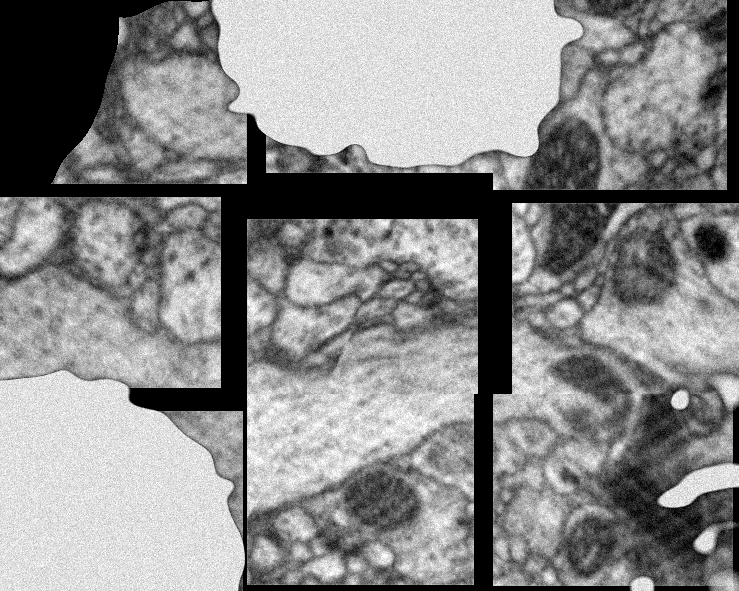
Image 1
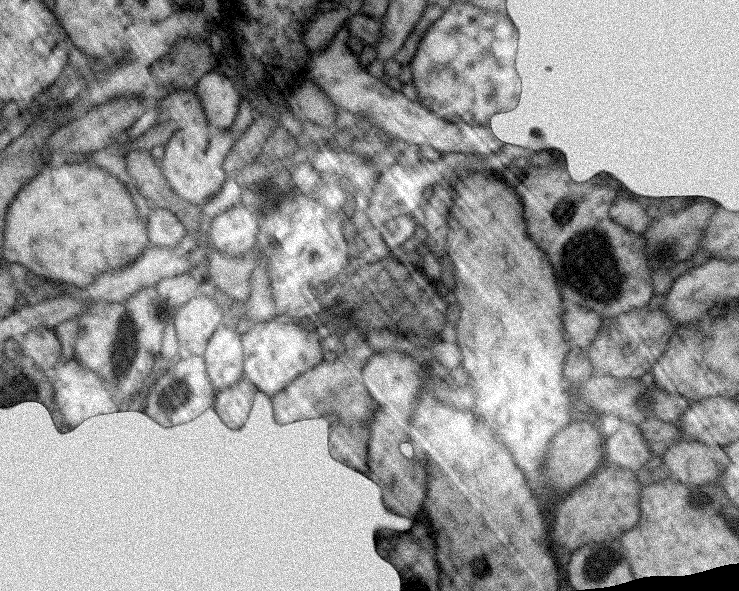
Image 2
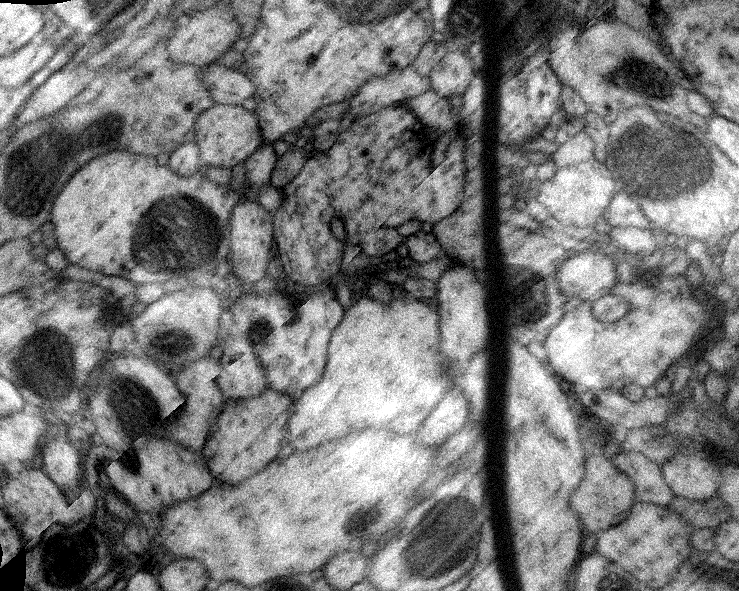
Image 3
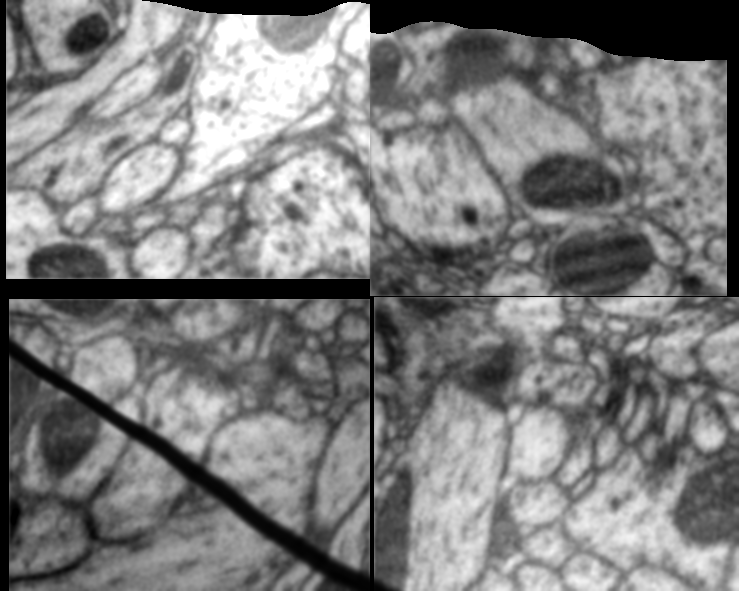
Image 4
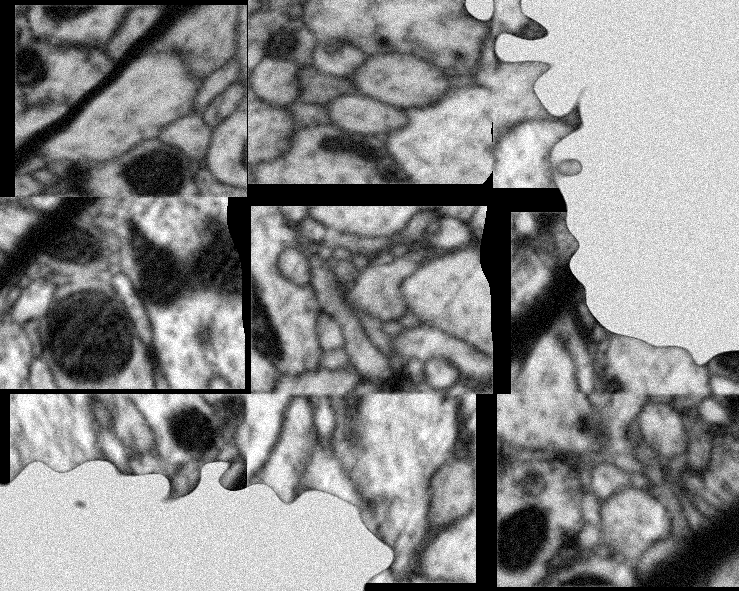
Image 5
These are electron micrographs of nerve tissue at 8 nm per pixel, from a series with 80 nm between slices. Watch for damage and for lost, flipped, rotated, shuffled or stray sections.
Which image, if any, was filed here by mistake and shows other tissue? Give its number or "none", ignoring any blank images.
1

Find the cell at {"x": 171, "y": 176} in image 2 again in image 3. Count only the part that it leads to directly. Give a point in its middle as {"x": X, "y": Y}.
{"x": 229, "y": 136}

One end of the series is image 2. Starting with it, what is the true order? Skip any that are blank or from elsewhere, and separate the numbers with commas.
2, 5, 4, 3

